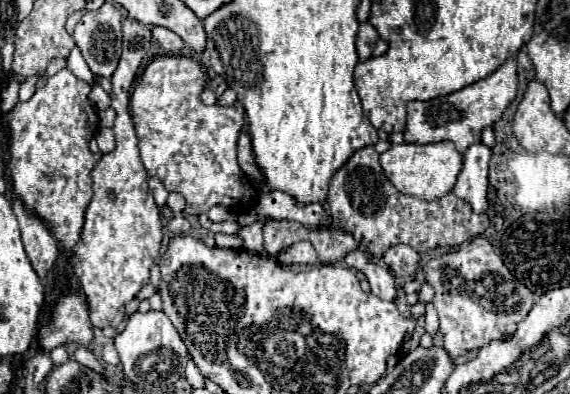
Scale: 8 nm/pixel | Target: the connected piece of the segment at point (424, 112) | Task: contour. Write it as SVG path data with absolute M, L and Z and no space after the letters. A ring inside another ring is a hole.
M509 58L503 66L499 66L493 74L487 78L469 84L453 94L433 98L427 102L413 100L407 104L407 126L405 126L405 142L415 142L415 144L429 144L429 142L443 142L449 140L455 144L459 152L465 152L471 144L481 140L481 130L483 126L493 126L509 102L515 100L517 96L517 66L515 58Z

